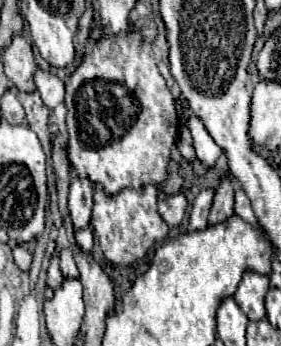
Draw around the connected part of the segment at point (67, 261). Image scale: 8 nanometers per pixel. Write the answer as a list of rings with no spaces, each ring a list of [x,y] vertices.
[[[69,250],[61,252],[61,274],[63,274],[65,280],[73,280],[73,278],[79,276],[75,260],[73,260],[73,254]]]

